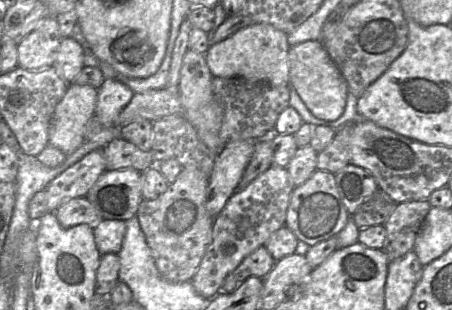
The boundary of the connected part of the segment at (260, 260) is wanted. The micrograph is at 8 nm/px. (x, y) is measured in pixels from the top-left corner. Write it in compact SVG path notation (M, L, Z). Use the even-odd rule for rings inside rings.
M264 246L257 248L228 273L220 293L230 294L234 292L249 277L265 278L275 262Z

